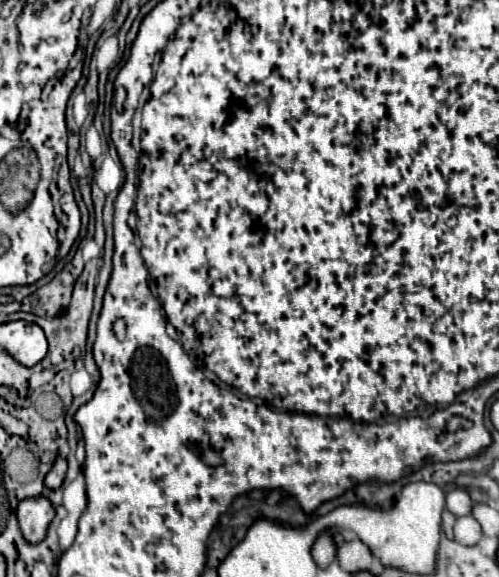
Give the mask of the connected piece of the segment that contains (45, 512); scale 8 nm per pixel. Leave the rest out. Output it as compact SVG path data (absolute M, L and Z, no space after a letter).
M34 496L34 498L26 498L18 504L18 524L22 534L26 536L28 542L36 544L38 540L44 540L46 536L46 528L52 522L56 510L52 506L52 502L46 496Z

